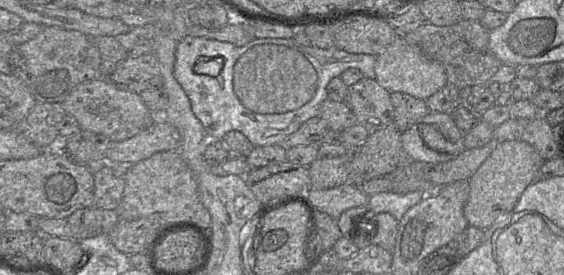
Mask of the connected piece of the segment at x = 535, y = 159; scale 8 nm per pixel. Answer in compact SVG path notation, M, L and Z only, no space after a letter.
M520 139L498 143L490 156L468 180L470 192L463 212L469 226L482 230L510 213L525 189L538 179L545 160L538 151Z

